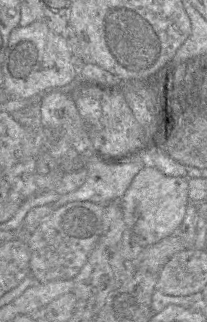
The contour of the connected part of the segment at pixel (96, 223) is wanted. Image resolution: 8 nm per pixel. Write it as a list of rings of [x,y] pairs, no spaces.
[[[89,201],[68,202],[55,209],[34,230],[22,226],[16,229],[16,239],[24,242],[30,250],[30,274],[39,283],[73,279],[102,234],[103,210],[103,205]]]

